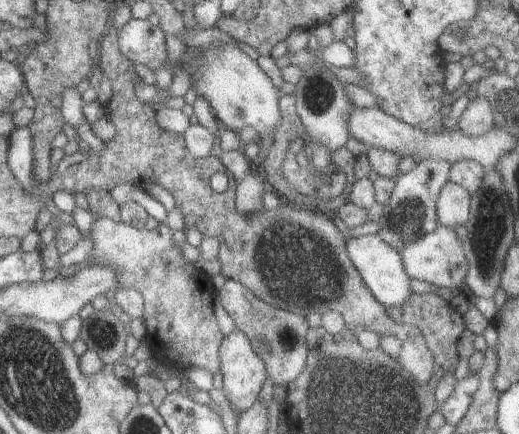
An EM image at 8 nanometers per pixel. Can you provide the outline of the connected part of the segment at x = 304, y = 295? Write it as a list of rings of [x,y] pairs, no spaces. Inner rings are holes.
[[[106,29],[97,40],[95,60],[95,64],[111,80],[111,98],[103,108],[104,117],[114,126],[114,137],[103,143],[98,154],[91,151],[69,154],[61,166],[56,166],[49,188],[70,193],[84,193],[91,187],[110,191],[115,183],[131,183],[137,177],[147,178],[148,182],[158,184],[171,194],[174,207],[183,217],[184,230],[191,227],[202,237],[220,239],[216,258],[222,264],[219,274],[239,282],[259,300],[301,316],[309,313],[322,315],[331,310],[338,312],[352,336],[363,330],[399,338],[401,347],[396,361],[419,384],[425,384],[432,374],[433,359],[421,331],[409,323],[393,322],[385,314],[385,307],[371,296],[347,258],[343,235],[331,222],[327,210],[323,208],[313,212],[279,204],[245,216],[237,214],[234,207],[236,182],[218,157],[210,154],[191,156],[184,147],[183,135],[161,130],[155,124],[154,112],[146,103],[135,98],[133,84],[137,76],[134,63],[119,54],[117,34],[118,30]],[[215,172],[227,177],[227,188],[221,193],[209,187],[209,176]]]

